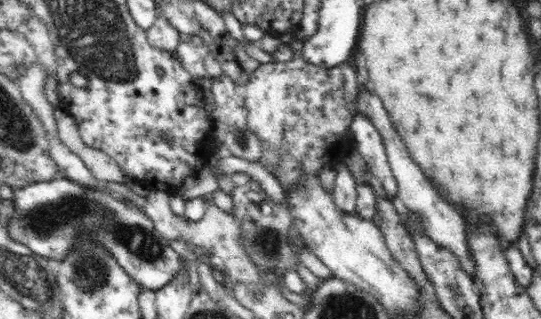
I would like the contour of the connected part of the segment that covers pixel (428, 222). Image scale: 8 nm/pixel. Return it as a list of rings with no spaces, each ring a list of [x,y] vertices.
[[[361,85],[359,86],[355,106],[357,112],[364,113],[365,116],[370,118],[370,121],[377,127],[378,133],[383,139],[388,156],[387,160],[398,184],[397,196],[409,211],[416,213],[420,217],[422,227],[424,227],[424,231],[426,231],[426,235],[430,237],[430,240],[434,241],[438,247],[450,250],[451,254],[458,258],[462,269],[468,274],[468,277],[472,277],[473,280],[476,269],[474,269],[474,261],[472,261],[470,249],[467,247],[467,236],[465,233],[467,226],[464,216],[445,198],[440,197],[437,189],[429,182],[420,166],[410,157],[403,140],[392,125],[392,121],[390,121],[387,110],[380,98],[370,89],[366,89],[366,87]]]

